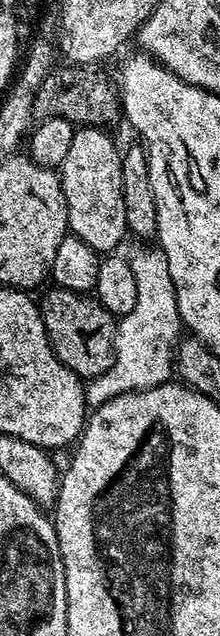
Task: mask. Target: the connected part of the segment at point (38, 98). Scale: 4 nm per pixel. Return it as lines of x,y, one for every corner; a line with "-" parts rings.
59,67
53,68
51,71
44,74
42,80
40,80
40,86
36,88
36,94
34,95
34,103
32,104
32,116
37,122
45,121
51,117
61,117
66,119
73,127
83,127
85,129
103,129
105,131
111,130
111,125
121,124
122,121
122,106
120,104
120,94
118,92
117,86
112,85
104,77
99,77
98,74
92,73
96,71
89,71
84,67
67,67
68,69
59,69

